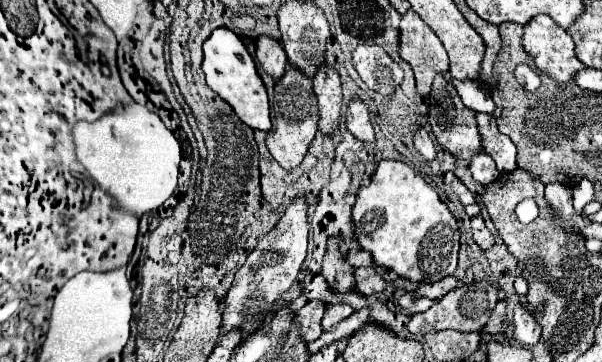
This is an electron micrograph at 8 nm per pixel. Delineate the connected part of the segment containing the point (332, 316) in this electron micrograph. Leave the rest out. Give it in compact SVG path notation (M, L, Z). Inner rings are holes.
M350 307L350 309L326 309L326 313L324 313L324 317L322 317L322 327L324 327L324 331L328 331L328 329L330 329L332 325L336 325L338 321L346 319L352 311L354 311L352 307Z

